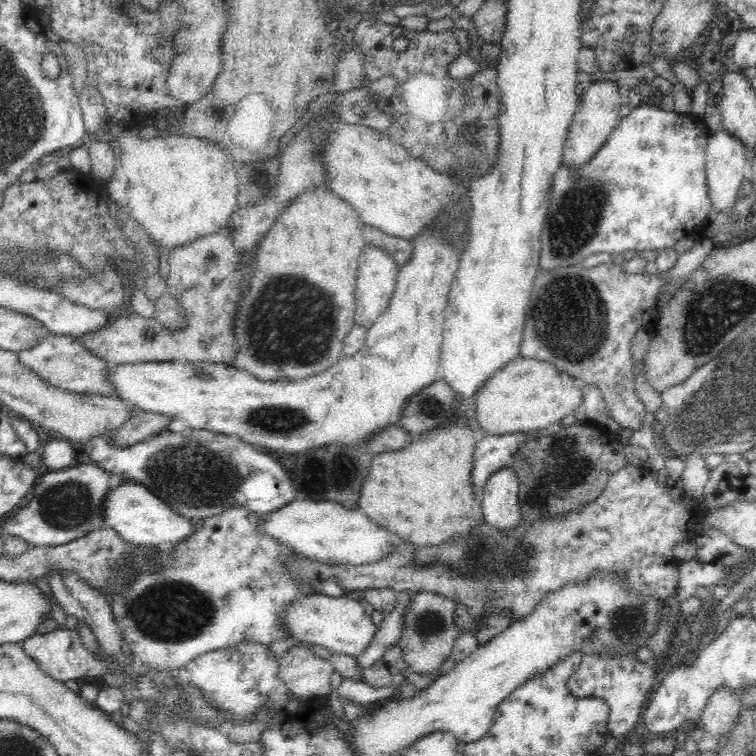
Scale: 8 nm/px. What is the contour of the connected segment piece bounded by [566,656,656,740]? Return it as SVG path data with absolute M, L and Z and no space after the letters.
M583 656L580 666L570 675L566 687L576 698L594 697L604 699L608 705L607 729L609 737L622 738L634 728L638 716L642 714L642 704L656 680L656 667L651 663L642 663L637 656L626 658L599 658Z

